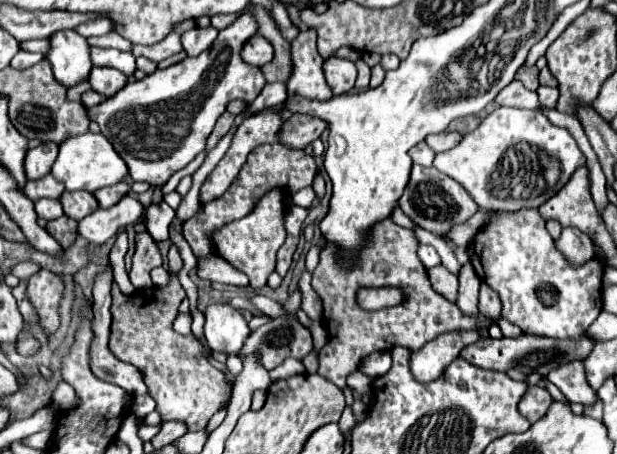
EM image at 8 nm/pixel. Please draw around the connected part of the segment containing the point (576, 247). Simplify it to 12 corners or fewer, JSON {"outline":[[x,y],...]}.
{"outline":[[564,227],[556,245],[574,265],[594,257],[586,233]]}

